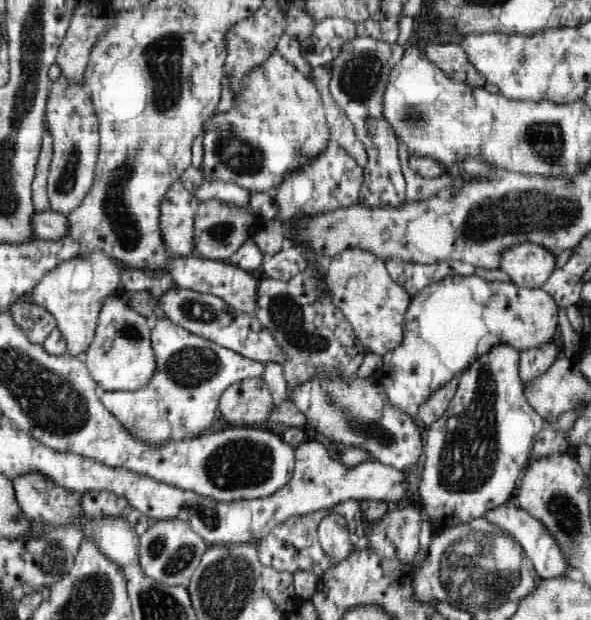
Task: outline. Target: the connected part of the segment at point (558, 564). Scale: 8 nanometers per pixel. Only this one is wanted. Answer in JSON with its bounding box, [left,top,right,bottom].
[484,504,574,579]

